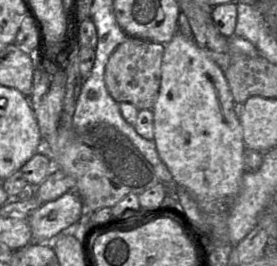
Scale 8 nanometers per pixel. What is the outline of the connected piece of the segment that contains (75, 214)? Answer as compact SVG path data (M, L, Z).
M67 192L55 200L43 203L37 210L28 216L33 240L47 242L52 246L52 241L63 230L79 222L84 216L85 206L78 192Z

